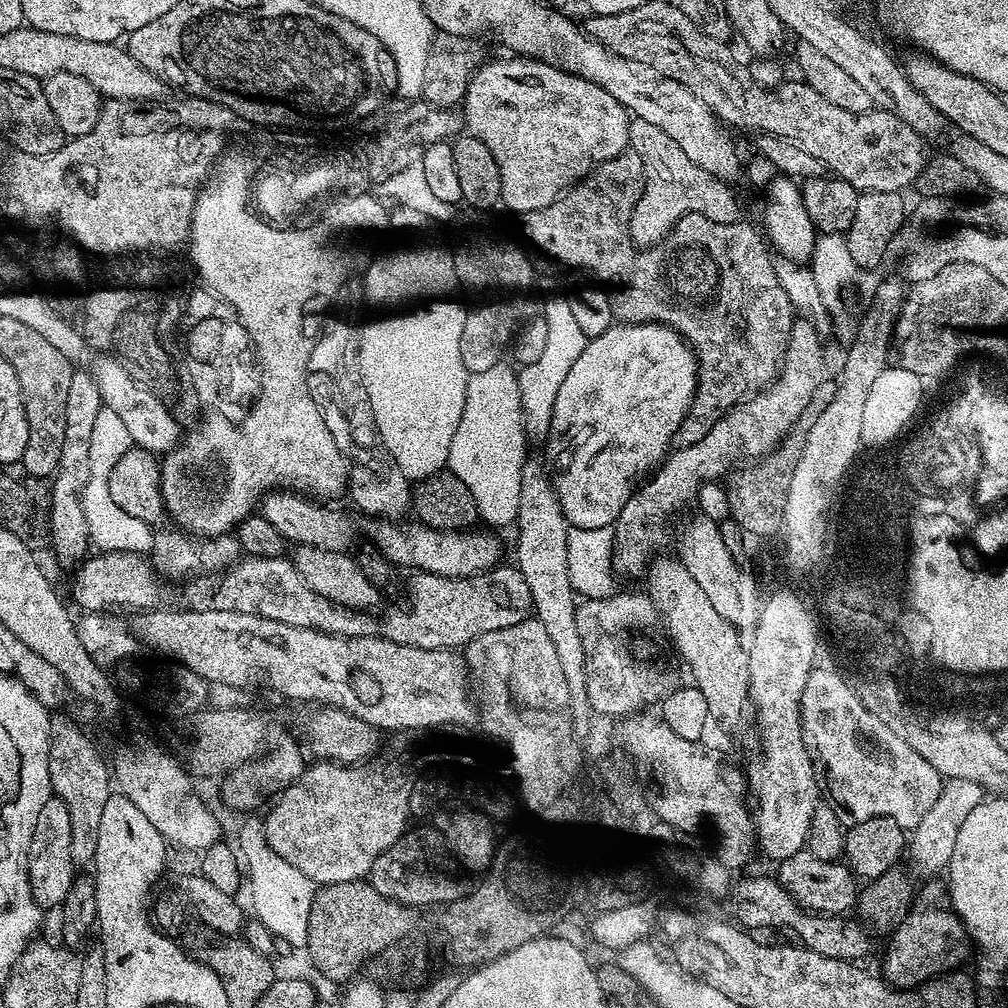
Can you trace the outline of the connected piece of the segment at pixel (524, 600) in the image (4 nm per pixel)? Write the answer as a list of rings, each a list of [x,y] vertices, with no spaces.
[[[497,566],[486,572],[478,572],[474,576],[435,576],[433,572],[417,571],[413,575],[416,577],[408,584],[408,597],[405,598],[404,605],[394,609],[385,618],[383,635],[393,640],[395,644],[405,644],[415,648],[460,650],[474,638],[478,638],[478,634],[509,628],[529,619],[533,603],[523,575],[516,566],[504,567]]]

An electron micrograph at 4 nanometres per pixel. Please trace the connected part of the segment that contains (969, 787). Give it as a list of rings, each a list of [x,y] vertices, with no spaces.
[[[949,777],[940,787],[940,794],[918,822],[918,826],[910,830],[906,846],[906,860],[909,860],[909,873],[917,879],[924,880],[937,875],[947,867],[950,854],[953,853],[957,832],[965,820],[965,816],[974,810],[974,806],[984,799],[983,788],[970,779]]]

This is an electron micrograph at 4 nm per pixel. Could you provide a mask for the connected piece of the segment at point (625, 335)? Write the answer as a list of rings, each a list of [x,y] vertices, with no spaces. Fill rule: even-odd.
[[[617,323],[608,328],[606,334],[593,336],[585,343],[582,354],[578,354],[578,362],[574,362],[574,366],[570,366],[570,374],[566,374],[566,379],[562,381],[562,386],[558,389],[558,398],[554,402],[554,414],[552,415],[552,428],[556,430],[564,428],[557,434],[556,441],[552,444],[553,450],[556,451],[552,456],[552,468],[556,471],[554,485],[557,497],[560,499],[561,510],[564,512],[567,523],[573,529],[591,530],[615,525],[622,506],[626,506],[626,502],[632,497],[634,485],[637,483],[637,481],[635,482],[636,475],[644,471],[647,473],[653,466],[659,465],[669,451],[675,434],[684,421],[684,415],[692,407],[692,400],[696,397],[697,371],[696,353],[688,347],[687,340],[679,332],[673,328],[666,328],[663,324]]]

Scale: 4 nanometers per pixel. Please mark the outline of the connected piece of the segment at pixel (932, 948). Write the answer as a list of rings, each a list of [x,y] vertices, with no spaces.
[[[932,878],[915,889],[912,905],[900,917],[899,924],[892,929],[888,949],[884,952],[883,979],[893,989],[916,990],[939,977],[951,964],[964,960],[970,952],[970,937],[956,915],[947,887]]]

